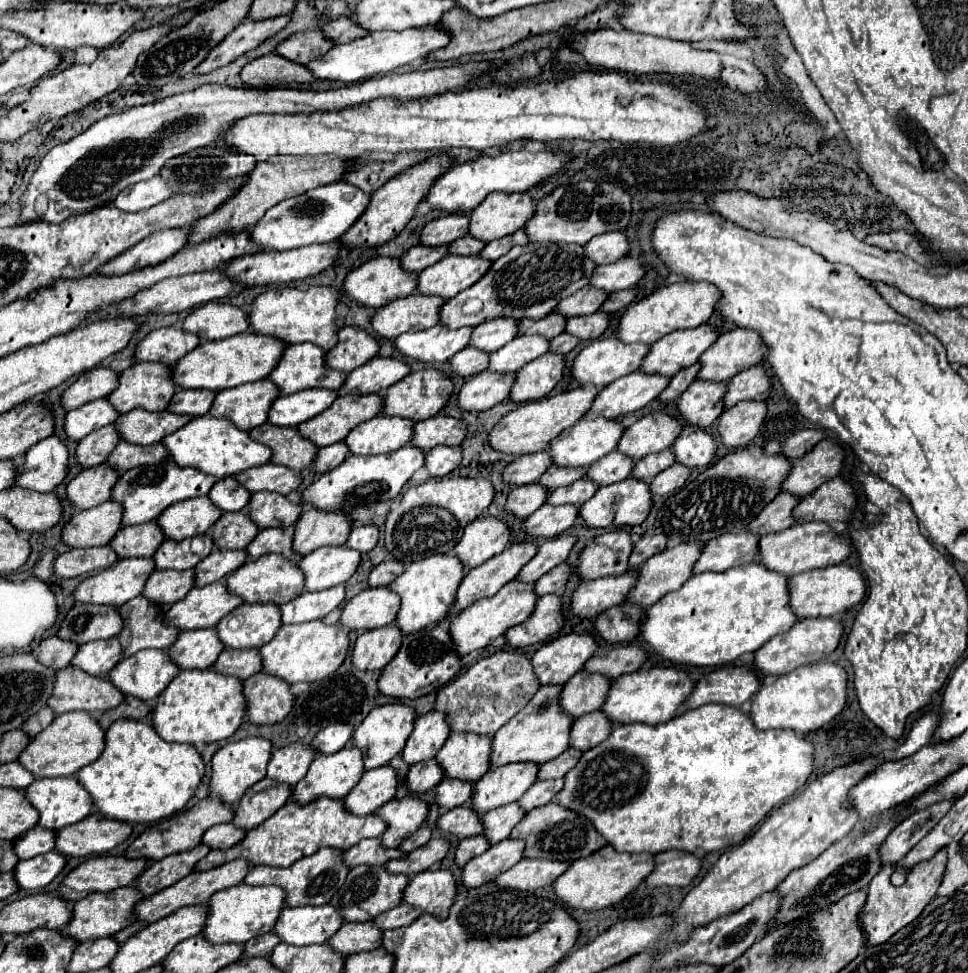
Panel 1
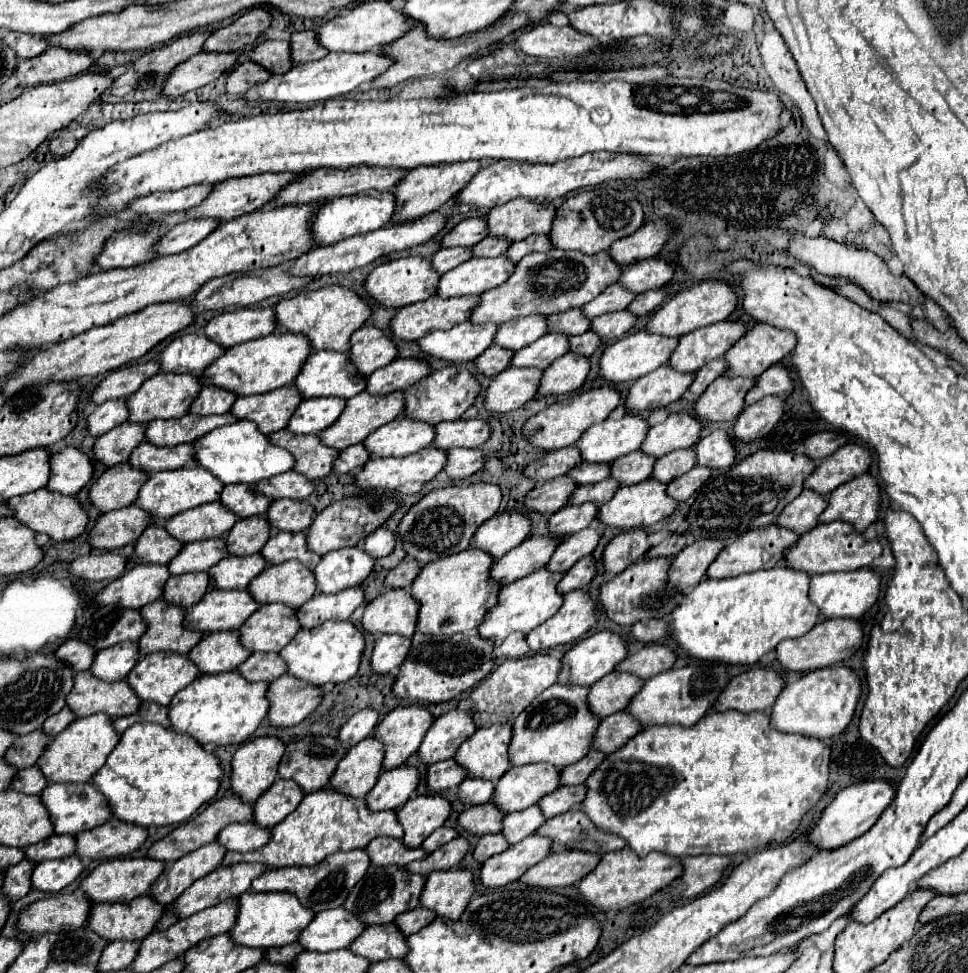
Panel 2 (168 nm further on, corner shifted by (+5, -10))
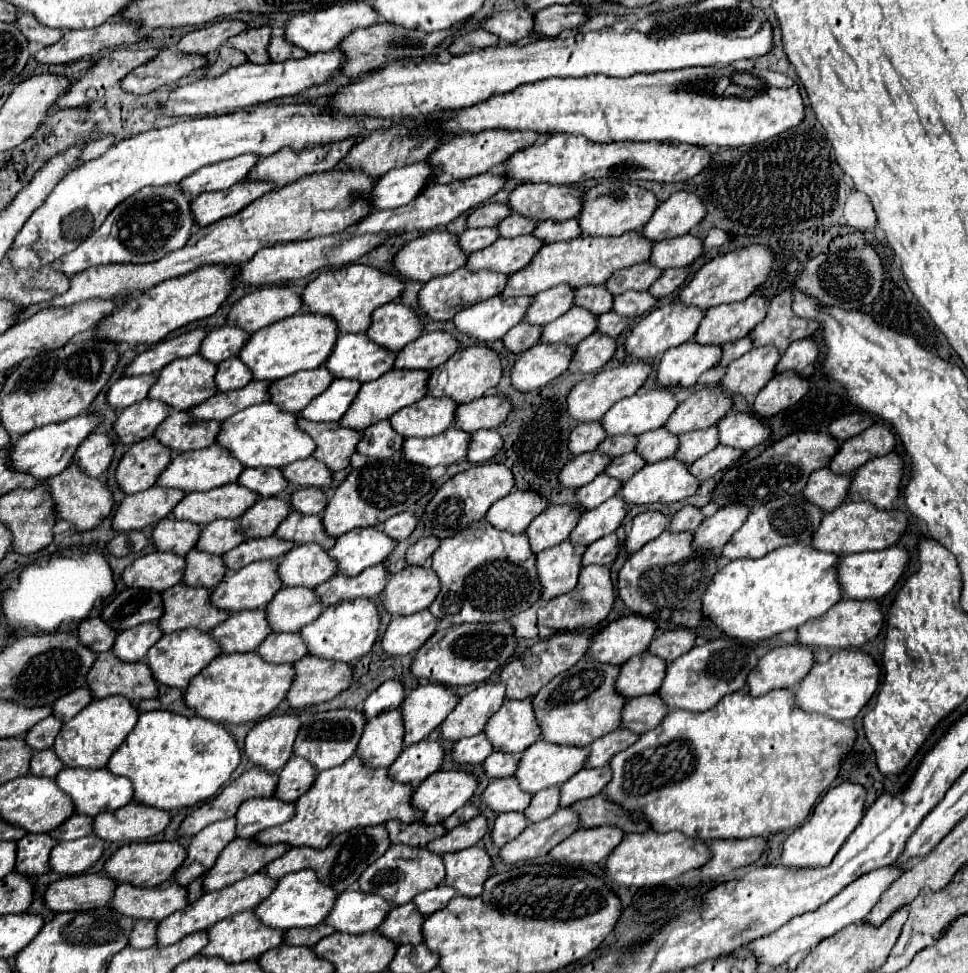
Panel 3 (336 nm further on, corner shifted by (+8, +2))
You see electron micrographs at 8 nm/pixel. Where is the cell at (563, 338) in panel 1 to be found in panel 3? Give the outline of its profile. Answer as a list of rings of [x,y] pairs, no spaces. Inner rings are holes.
[[[606,312],[598,318],[598,332],[604,332],[608,336],[620,336],[628,326],[632,324],[630,318],[626,316],[618,316],[616,312]]]

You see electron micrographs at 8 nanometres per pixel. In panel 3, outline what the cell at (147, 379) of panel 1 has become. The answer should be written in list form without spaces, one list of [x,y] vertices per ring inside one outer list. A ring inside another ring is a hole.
[[[194,354],[188,358],[178,358],[160,370],[158,382],[150,388],[148,398],[162,400],[174,410],[190,410],[196,404],[202,404],[204,400],[208,400],[210,396],[214,396],[218,392],[216,382],[214,382],[216,368],[218,368],[216,364],[212,364],[210,360],[204,360],[204,356],[200,356],[200,354]]]

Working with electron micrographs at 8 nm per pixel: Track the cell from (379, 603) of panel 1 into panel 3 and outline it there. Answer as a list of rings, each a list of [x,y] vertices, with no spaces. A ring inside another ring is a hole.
[[[406,566],[404,570],[392,574],[384,590],[384,608],[394,616],[408,616],[420,612],[432,604],[440,592],[440,580],[432,568],[426,566]]]

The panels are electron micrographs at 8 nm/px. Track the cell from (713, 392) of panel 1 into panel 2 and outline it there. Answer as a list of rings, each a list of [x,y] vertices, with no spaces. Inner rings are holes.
[[[717,378],[699,396],[693,410],[703,422],[733,422],[743,410],[743,398],[755,380],[749,378]]]

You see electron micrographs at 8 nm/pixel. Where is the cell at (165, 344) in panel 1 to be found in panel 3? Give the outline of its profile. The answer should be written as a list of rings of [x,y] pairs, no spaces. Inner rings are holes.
[[[236,326],[216,328],[216,330],[208,332],[208,336],[204,338],[200,354],[210,362],[220,364],[222,360],[226,360],[230,356],[236,356],[248,340],[250,340],[250,334]]]

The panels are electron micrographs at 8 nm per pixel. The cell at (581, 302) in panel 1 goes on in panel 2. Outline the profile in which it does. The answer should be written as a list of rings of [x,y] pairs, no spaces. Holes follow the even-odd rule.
[[[613,284],[611,288],[607,288],[605,292],[601,292],[595,300],[587,302],[587,306],[583,306],[581,312],[585,314],[585,318],[591,320],[591,318],[601,316],[601,314],[605,314],[605,312],[625,310],[633,298],[635,298],[635,294],[631,294],[629,290],[621,288],[619,284]]]

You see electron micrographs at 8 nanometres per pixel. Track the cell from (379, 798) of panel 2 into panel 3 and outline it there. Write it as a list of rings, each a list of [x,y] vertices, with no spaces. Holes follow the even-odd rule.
[[[422,740],[418,744],[406,746],[406,750],[390,766],[390,776],[398,782],[418,784],[424,782],[430,774],[442,768],[446,750],[442,742]]]

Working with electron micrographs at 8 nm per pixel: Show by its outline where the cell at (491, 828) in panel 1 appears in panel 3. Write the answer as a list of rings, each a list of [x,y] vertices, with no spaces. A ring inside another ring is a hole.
[[[552,786],[552,788],[544,788],[540,792],[534,794],[528,810],[524,812],[528,816],[530,822],[538,822],[544,820],[548,816],[552,816],[558,808],[560,808],[560,788]]]

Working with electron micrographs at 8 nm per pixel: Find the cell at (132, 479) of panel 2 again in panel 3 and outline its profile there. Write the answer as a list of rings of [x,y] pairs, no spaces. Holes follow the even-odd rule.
[[[150,436],[124,454],[116,468],[116,480],[126,494],[148,490],[156,484],[156,476],[172,460],[172,448],[160,444],[156,436]]]

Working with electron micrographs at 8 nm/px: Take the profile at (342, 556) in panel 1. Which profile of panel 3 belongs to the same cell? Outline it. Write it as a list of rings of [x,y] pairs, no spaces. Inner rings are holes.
[[[380,526],[356,528],[336,540],[330,556],[338,560],[340,572],[356,576],[362,570],[384,562],[396,548],[396,540],[384,534]]]

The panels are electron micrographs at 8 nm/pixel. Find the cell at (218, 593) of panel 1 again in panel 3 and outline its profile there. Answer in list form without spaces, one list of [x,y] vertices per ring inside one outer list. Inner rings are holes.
[[[254,562],[238,572],[226,574],[212,592],[212,604],[230,612],[266,608],[280,588],[278,562]]]

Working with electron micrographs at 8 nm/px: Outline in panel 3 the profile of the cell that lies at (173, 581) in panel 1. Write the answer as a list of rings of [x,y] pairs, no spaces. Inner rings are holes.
[[[192,550],[186,556],[186,572],[184,572],[184,584],[186,586],[194,586],[194,584],[206,584],[202,588],[216,588],[216,584],[220,584],[220,580],[224,578],[226,568],[222,562],[222,556],[216,554],[208,554],[202,550]]]

